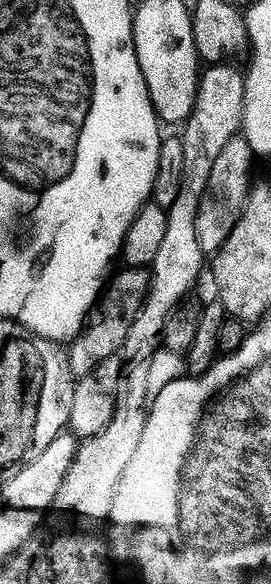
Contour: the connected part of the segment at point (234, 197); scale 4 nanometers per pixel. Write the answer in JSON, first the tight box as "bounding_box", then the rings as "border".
{"bounding_box":[197,136,255,256],"border":[[[243,136],[229,140],[223,152],[219,152],[218,158],[215,159],[215,168],[212,169],[209,177],[207,197],[202,201],[197,217],[199,244],[206,255],[212,256],[221,247],[223,240],[227,240],[233,222],[245,205],[245,197],[249,194],[249,187],[254,181],[253,161],[255,161],[253,149],[249,147],[249,141]]]}

